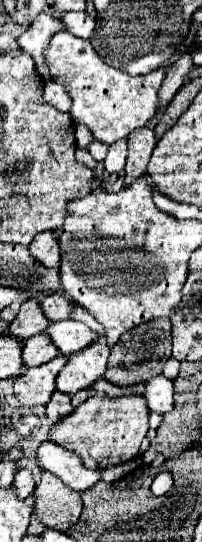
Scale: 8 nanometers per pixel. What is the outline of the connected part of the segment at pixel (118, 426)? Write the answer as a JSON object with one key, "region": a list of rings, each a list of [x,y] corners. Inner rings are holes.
{"region":[[[94,394],[70,416],[54,424],[52,440],[70,452],[76,452],[84,466],[102,470],[106,464],[122,464],[138,456],[140,444],[148,432],[148,414],[150,410],[146,406],[146,398],[140,394],[124,394],[120,398]]]}

